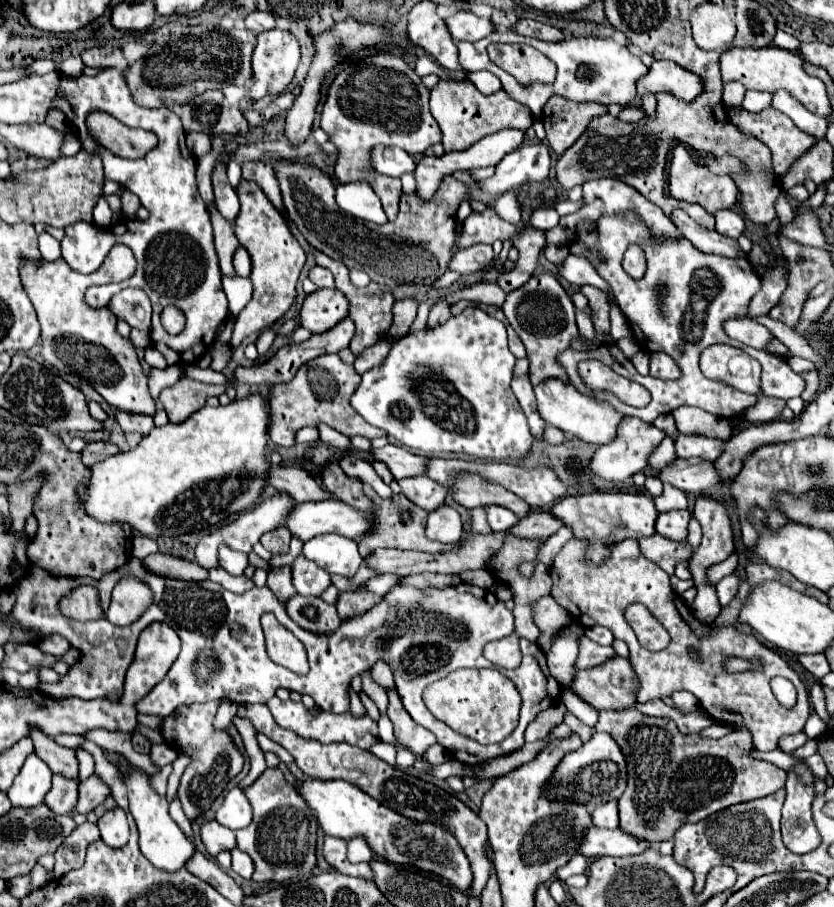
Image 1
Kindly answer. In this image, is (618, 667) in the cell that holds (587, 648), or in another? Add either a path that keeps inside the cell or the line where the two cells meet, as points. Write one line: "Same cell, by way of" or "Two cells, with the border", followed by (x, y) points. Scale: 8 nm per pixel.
Two cells, with the border (576, 671), (588, 670), (594, 668), (595, 666), (600, 666), (601, 664), (605, 664), (605, 662), (612, 660), (612, 657), (617, 657), (618, 655)

